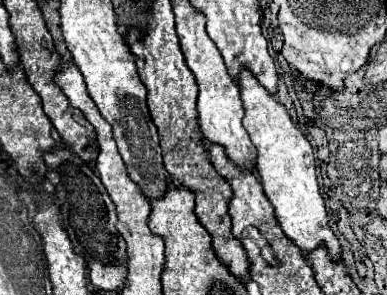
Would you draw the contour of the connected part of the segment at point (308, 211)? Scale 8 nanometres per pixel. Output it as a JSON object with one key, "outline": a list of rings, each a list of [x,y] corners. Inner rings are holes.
{"outline":[[[240,67],[238,87],[242,93],[244,103],[244,127],[256,147],[256,173],[264,187],[266,197],[274,205],[276,219],[286,231],[286,235],[302,249],[302,253],[316,249],[320,243],[326,243],[330,255],[336,259],[340,257],[340,243],[338,237],[330,231],[328,213],[324,207],[324,199],[320,195],[320,187],[316,181],[316,165],[314,165],[314,151],[308,143],[306,135],[294,125],[288,109],[258,85],[252,71]]]}

